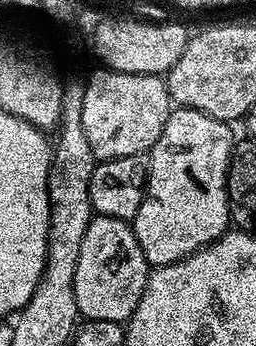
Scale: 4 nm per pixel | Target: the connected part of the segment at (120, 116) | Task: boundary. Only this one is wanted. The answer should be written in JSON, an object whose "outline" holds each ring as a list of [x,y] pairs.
{"outline":[[[99,69],[95,76],[87,79],[85,106],[81,108],[81,125],[85,125],[85,138],[89,140],[89,149],[93,149],[96,160],[143,155],[150,152],[157,137],[161,137],[161,129],[165,129],[165,121],[171,116],[172,110],[166,78]]]}

